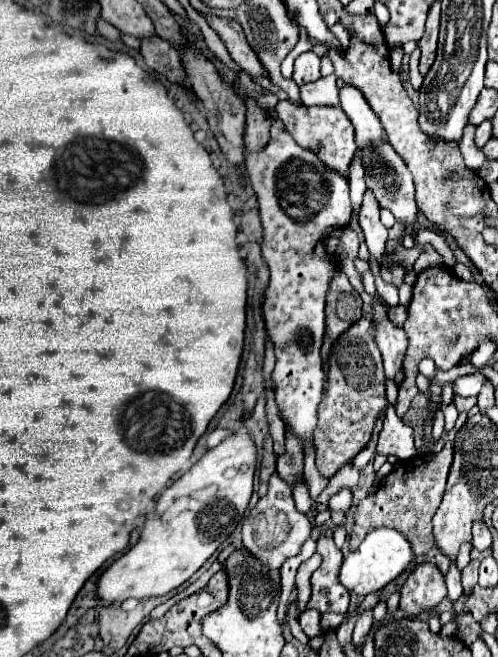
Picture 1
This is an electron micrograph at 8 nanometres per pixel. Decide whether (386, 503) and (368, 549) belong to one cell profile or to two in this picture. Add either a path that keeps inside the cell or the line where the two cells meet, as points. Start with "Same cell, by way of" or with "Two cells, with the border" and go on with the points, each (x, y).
Two cells, with the border (350, 551), (355, 551), (356, 547), (359, 547), (364, 537), (372, 529), (389, 527), (398, 530), (407, 538), (417, 557)

